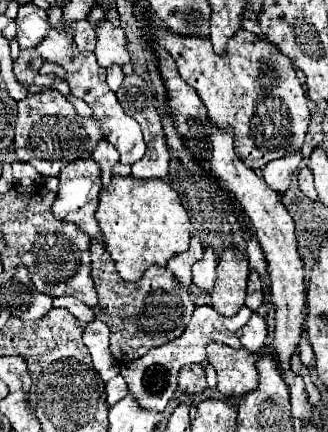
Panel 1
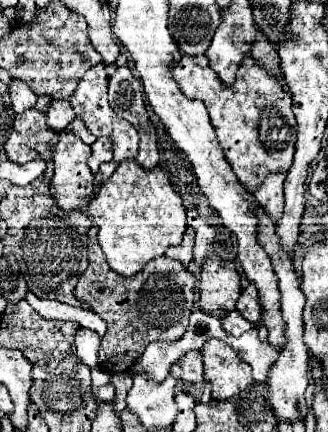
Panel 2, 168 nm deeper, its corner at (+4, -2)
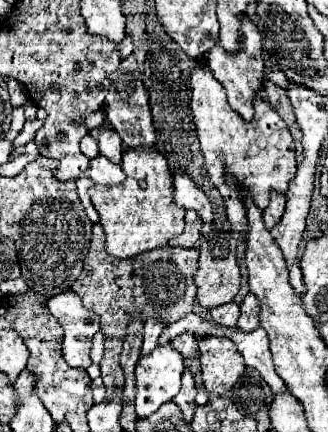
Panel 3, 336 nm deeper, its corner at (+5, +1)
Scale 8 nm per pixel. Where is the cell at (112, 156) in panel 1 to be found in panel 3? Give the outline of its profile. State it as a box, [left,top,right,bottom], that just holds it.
[89,126,123,164]

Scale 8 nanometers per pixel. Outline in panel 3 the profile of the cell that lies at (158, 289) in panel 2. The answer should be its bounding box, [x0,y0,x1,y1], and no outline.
[71,224,199,402]

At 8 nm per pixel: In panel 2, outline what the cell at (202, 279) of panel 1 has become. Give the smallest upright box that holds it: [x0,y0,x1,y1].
[186,209,214,265]

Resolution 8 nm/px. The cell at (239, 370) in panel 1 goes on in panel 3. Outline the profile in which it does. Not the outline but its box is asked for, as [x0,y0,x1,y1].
[199,336,245,394]

